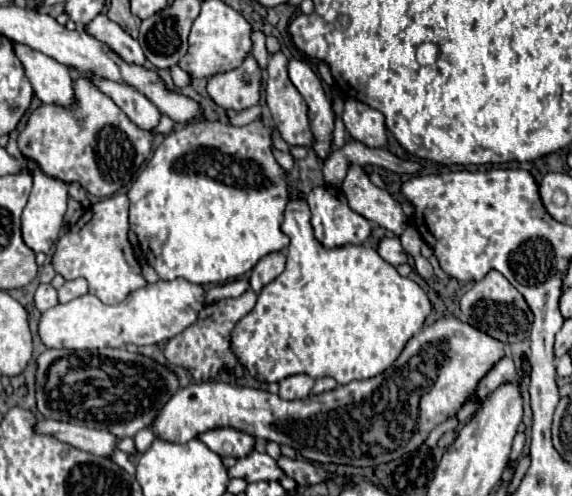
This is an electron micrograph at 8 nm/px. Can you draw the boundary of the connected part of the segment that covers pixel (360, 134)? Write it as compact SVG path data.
M347 100L343 110L343 122L351 138L359 140L367 148L385 148L387 146L387 128L381 112L369 108L363 102Z

